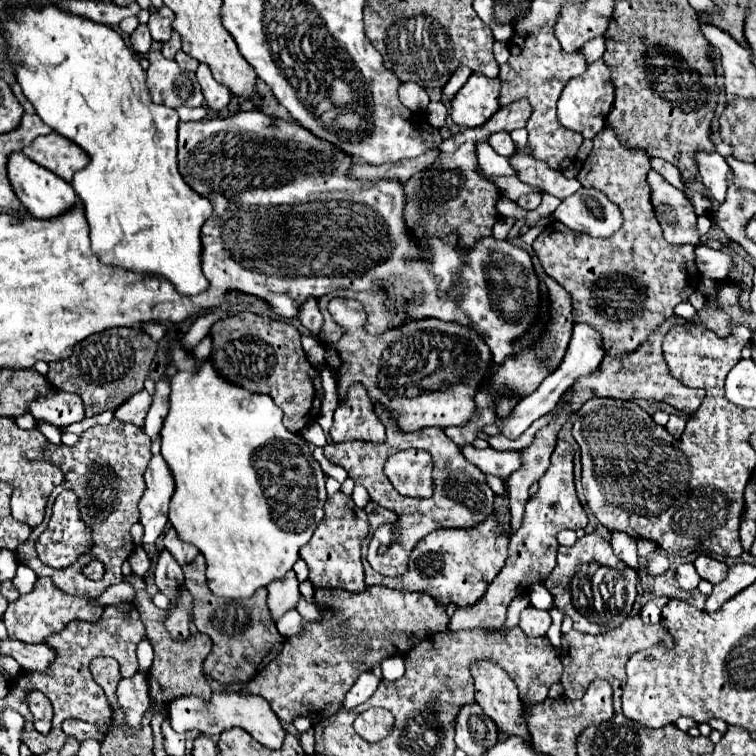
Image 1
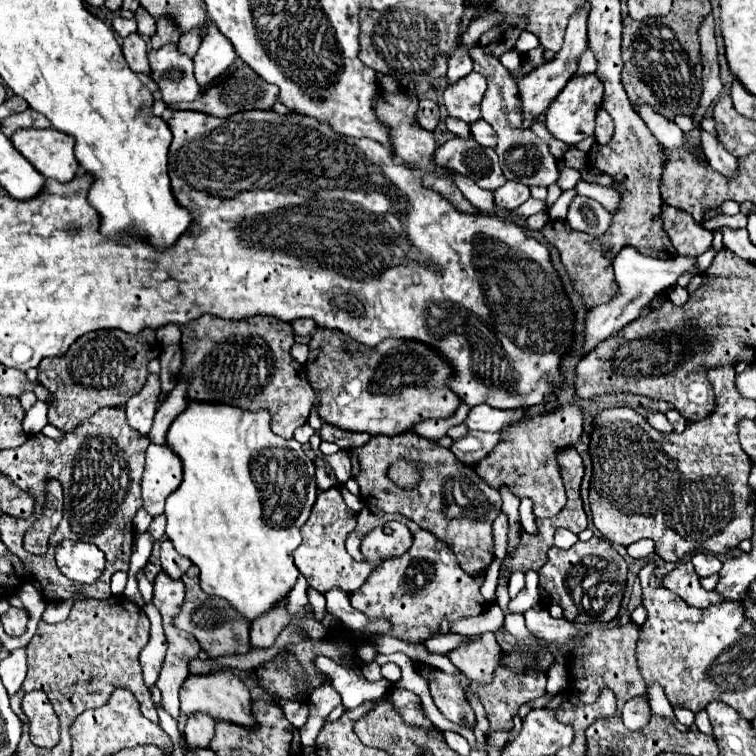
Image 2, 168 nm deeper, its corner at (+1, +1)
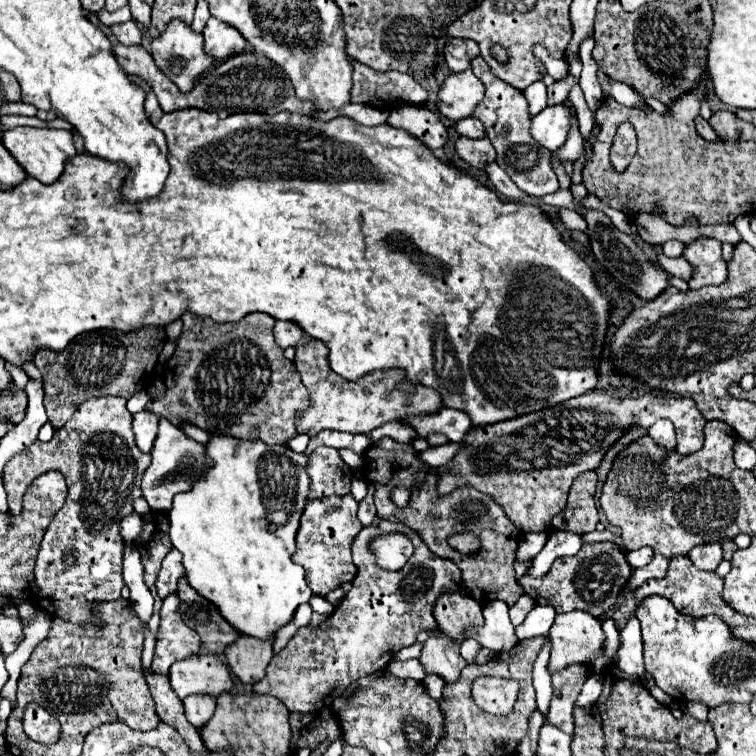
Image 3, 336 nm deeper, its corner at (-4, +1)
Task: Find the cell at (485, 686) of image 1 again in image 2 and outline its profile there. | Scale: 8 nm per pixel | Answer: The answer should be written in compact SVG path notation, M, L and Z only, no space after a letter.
M492 632L480 634L478 640L448 652L452 664L456 664L468 676L468 680L476 684L490 684L490 680L494 680L494 672L502 664L500 656L502 646Z

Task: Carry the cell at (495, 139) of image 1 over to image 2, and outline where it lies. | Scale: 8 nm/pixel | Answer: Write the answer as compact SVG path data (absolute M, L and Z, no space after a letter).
M484 120L470 124L470 132L472 132L472 138L486 148L494 148L494 144L498 142L498 136L494 136L494 128L490 128L490 124L486 124Z

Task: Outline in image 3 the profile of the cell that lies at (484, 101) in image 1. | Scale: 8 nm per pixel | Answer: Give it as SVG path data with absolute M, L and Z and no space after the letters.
M471 70L449 74L439 88L437 110L445 118L457 122L473 114L475 106L483 100L483 94L485 86Z

